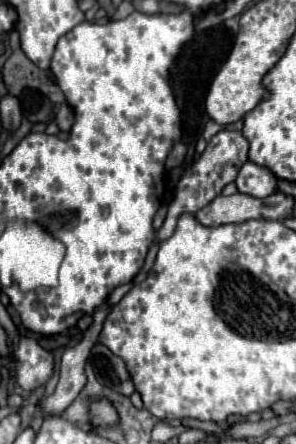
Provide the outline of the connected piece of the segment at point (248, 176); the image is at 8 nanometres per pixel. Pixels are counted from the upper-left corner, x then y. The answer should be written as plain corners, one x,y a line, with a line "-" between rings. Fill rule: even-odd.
248,161
242,165
236,177
236,187
240,193
248,193
254,197
268,197
270,193
276,191
276,177
270,169

